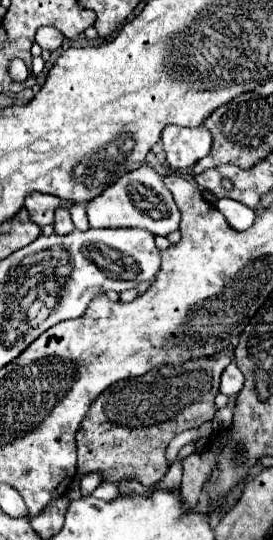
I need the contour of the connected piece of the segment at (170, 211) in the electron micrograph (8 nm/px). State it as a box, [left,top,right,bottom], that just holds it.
[87,165,179,235]

